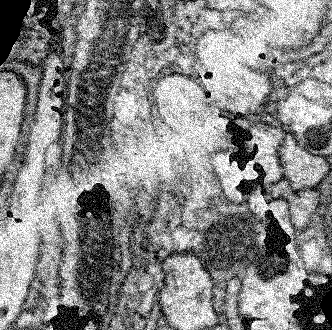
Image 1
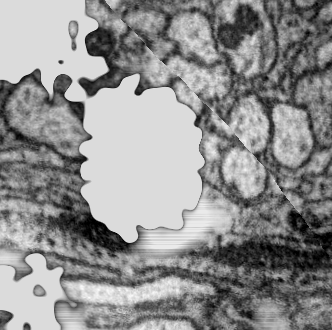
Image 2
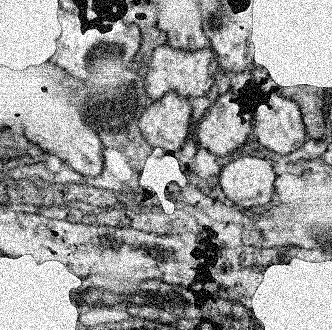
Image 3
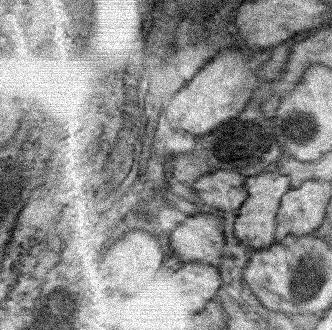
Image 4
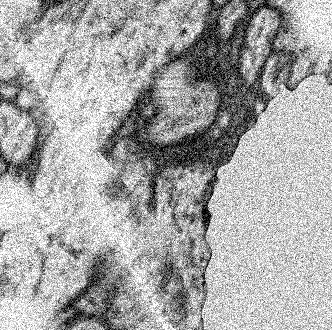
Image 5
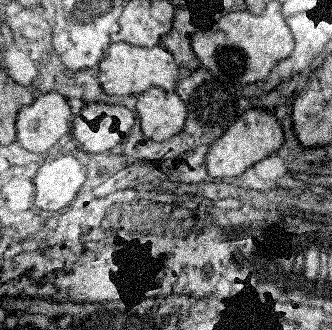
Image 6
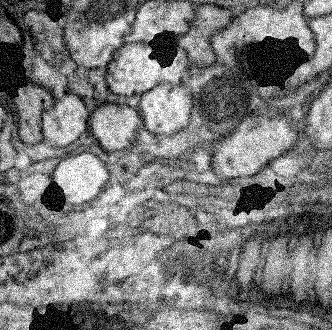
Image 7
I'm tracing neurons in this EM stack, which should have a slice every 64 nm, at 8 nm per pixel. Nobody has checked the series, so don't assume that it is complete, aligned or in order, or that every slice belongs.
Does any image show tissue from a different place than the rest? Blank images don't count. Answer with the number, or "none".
5

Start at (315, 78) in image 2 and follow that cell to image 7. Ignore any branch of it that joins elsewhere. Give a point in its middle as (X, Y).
(31, 100)

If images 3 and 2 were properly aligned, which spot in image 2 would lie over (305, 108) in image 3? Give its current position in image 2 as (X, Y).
(313, 118)

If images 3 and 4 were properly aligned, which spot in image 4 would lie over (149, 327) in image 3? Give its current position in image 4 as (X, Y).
(23, 117)

